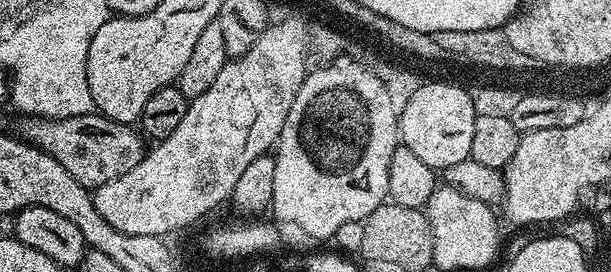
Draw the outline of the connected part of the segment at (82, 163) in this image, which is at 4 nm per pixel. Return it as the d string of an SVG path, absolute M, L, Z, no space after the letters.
M100 112L70 118L25 116L20 121L19 134L24 141L59 160L59 164L63 164L63 168L67 168L67 172L79 180L79 184L90 188L107 184L123 176L123 172L131 172L131 168L135 168L135 164L139 164L147 153L146 139L130 123L116 122Z

